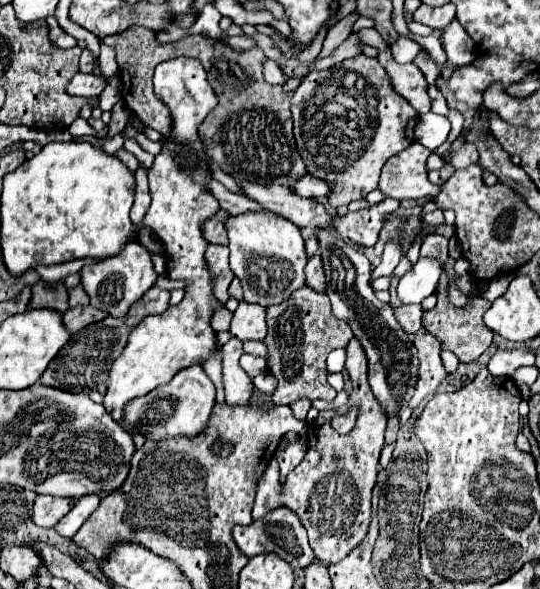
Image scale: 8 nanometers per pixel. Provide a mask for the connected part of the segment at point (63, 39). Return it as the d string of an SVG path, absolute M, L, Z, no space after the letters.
M48 16L46 22L48 22L48 26L50 26L50 40L52 40L56 46L60 46L60 48L76 46L78 40L76 40L74 36L70 36L68 32L64 32L64 30L60 28L60 24L58 24L58 20L56 20L54 16Z

